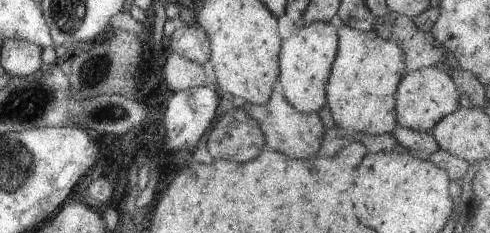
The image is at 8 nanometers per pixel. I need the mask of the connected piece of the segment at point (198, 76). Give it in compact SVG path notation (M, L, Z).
M170 53L163 71L164 78L174 93L208 86L202 65L185 59L178 53Z

